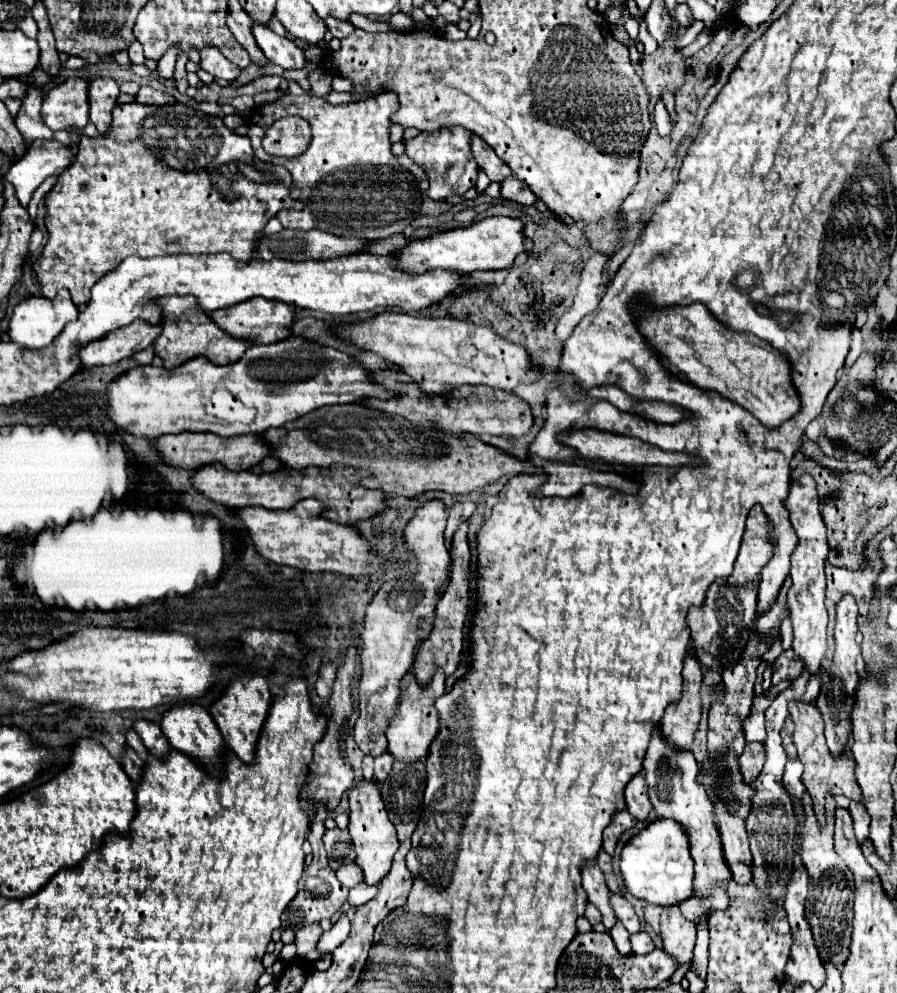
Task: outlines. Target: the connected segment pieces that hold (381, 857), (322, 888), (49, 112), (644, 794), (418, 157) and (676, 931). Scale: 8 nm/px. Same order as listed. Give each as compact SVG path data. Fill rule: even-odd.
M362 780L358 788L350 790L350 836L354 842L356 850L356 864L364 872L364 882L366 884L378 884L382 876L388 874L392 866L392 856L398 850L398 840L396 840L396 828L388 820L388 812L384 808L378 784L374 780Z
M320 808L316 811L316 822L312 822L307 838L312 847L313 860L308 868L304 870L304 876L298 882L298 894L288 904L288 910L286 910L288 924L294 926L294 928L300 928L300 926L312 924L312 922L320 922L322 918L330 918L348 898L348 888L338 882L334 870L328 866L327 853L322 842L322 837L326 832L324 821L328 816L329 812L326 808Z
M70 76L48 92L42 104L42 120L52 132L88 124L88 84L86 78Z
M642 774L632 778L632 782L628 782L628 786L626 786L626 808L640 822L646 820L652 810L652 804L648 798L648 786L646 786Z
M440 130L436 134L420 134L406 142L406 156L410 156L418 166L422 166L430 178L430 188L426 194L434 200L448 200L452 196L462 196L466 190L476 186L478 166L472 156L472 134L468 130Z
M664 908L662 912L662 950L670 954L678 966L690 968L692 964L692 950L696 942L696 926L688 922L678 908Z

